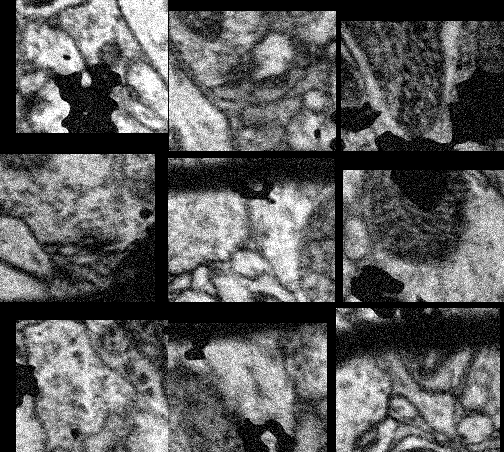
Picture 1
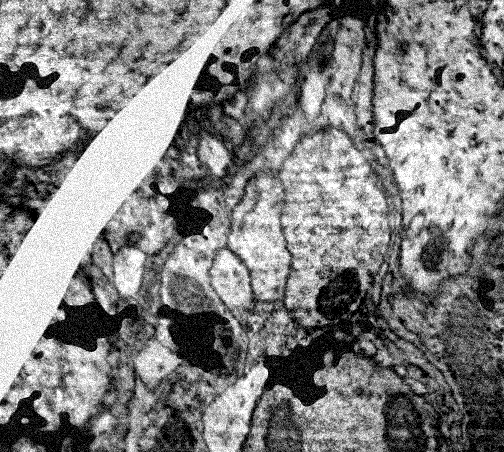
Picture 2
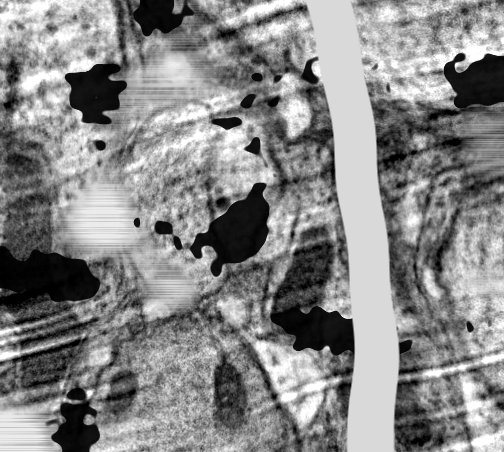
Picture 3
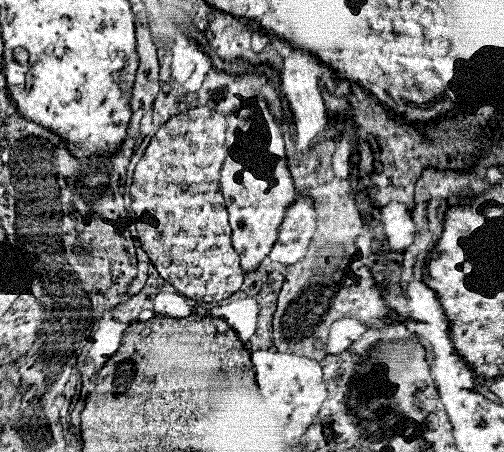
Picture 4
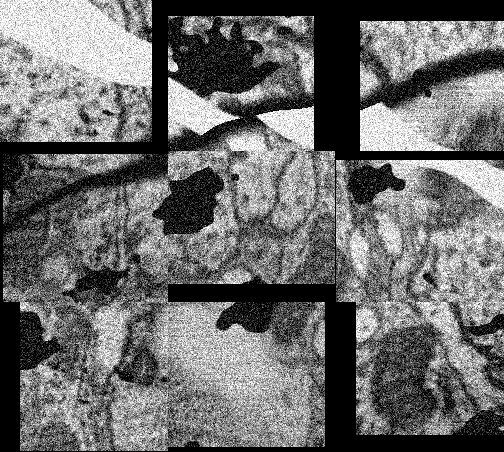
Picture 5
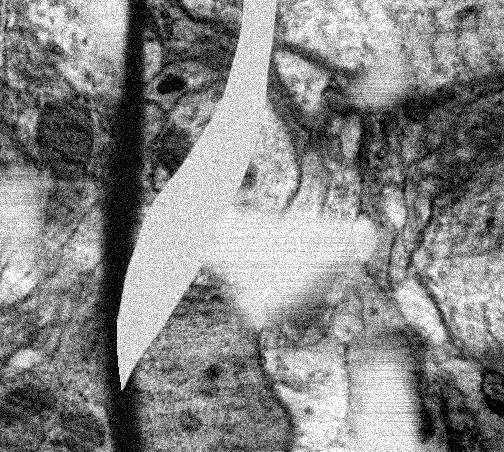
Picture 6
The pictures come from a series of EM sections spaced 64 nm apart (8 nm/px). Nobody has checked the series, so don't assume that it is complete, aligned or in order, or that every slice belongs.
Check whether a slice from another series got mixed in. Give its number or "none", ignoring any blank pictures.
1

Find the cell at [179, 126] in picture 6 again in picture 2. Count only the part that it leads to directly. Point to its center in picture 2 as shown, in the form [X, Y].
[256, 239]

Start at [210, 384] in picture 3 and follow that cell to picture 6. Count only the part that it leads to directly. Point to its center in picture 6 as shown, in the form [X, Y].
[161, 395]

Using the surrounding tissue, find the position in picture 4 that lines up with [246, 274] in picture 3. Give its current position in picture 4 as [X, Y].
[259, 289]

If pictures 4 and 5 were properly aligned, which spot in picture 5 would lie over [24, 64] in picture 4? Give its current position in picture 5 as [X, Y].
[5, 117]

